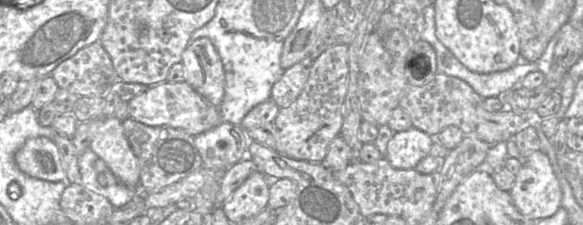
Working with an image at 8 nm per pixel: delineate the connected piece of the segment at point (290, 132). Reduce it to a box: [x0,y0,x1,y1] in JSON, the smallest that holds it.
[273,45,348,162]

